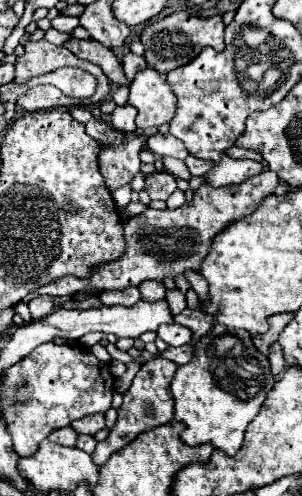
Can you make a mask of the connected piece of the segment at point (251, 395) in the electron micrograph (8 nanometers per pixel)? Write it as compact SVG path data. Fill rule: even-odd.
M214 323L212 329L204 337L200 337L198 343L194 345L192 363L180 365L170 385L172 395L174 395L174 419L186 425L186 429L180 433L180 439L186 445L212 443L216 449L222 449L226 455L236 455L236 451L240 449L244 441L244 431L248 423L260 411L274 383L276 379L270 371L268 357L256 349L252 335L248 331L228 331L224 325Z

